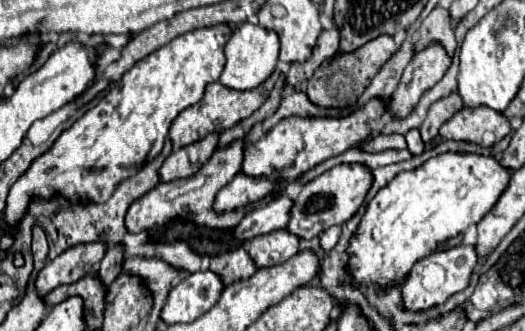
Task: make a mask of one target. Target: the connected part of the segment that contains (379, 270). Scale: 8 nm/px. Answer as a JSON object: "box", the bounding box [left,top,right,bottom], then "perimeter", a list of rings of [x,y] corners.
{"box":[347,152,509,290],"perimeter":[[[455,152],[431,158],[423,166],[411,172],[397,174],[367,204],[367,212],[363,214],[357,232],[351,236],[351,242],[347,246],[349,254],[347,270],[351,272],[353,282],[359,286],[375,284],[385,290],[403,284],[403,280],[409,276],[417,260],[435,252],[449,238],[455,238],[461,232],[465,232],[469,224],[477,224],[495,206],[497,198],[507,188],[507,182],[509,182],[509,170],[501,168],[501,164],[495,158],[477,156],[477,154],[455,154]]]}

